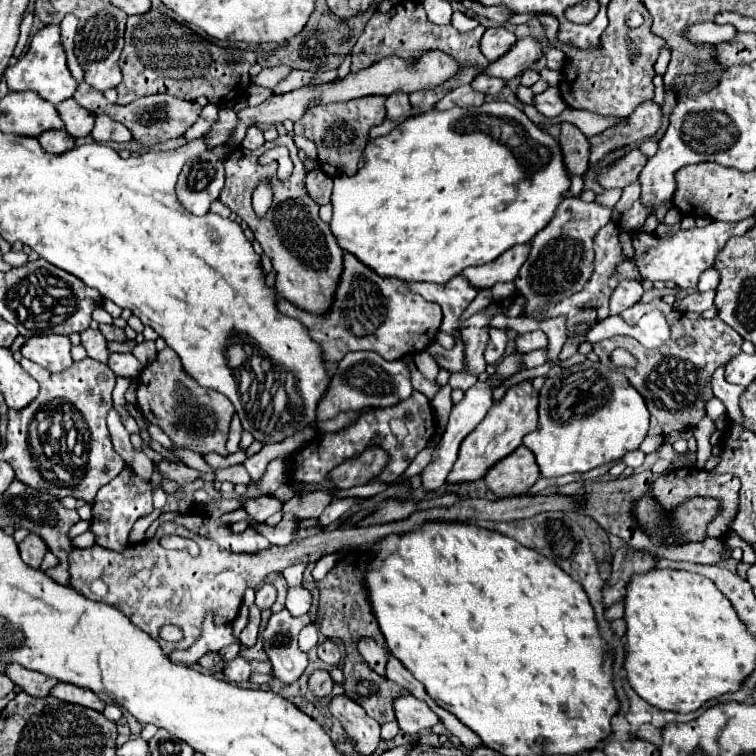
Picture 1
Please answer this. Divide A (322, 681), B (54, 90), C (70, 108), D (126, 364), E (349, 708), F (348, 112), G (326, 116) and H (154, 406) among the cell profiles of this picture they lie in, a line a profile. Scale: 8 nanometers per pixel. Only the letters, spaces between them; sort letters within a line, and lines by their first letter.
A
B
C
D
E
F G
H

